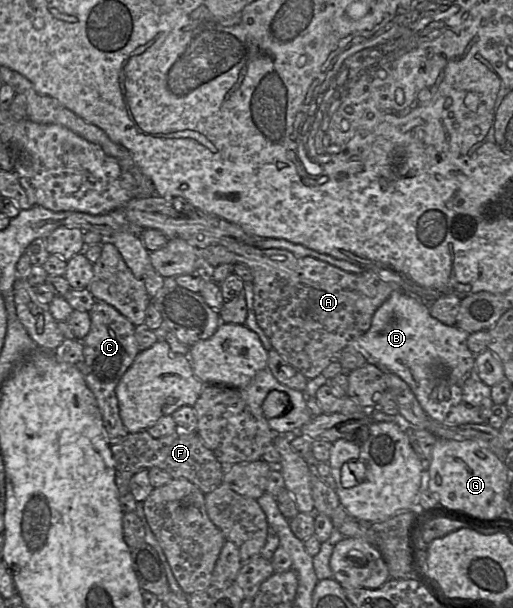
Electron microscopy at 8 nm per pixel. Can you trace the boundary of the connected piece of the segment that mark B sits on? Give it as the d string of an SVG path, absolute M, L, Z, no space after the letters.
M394 291L373 315L369 330L352 340L342 352L361 352L367 361L373 361L385 371L392 372L408 384L424 412L442 424L485 424L494 405L491 387L478 376L475 355L467 347L469 333L456 326L447 326L429 313L429 304L423 304L402 291Z

